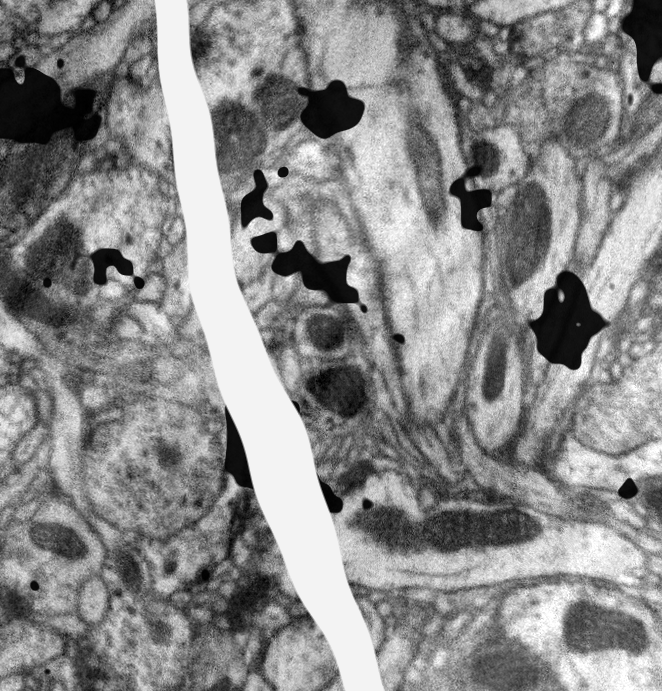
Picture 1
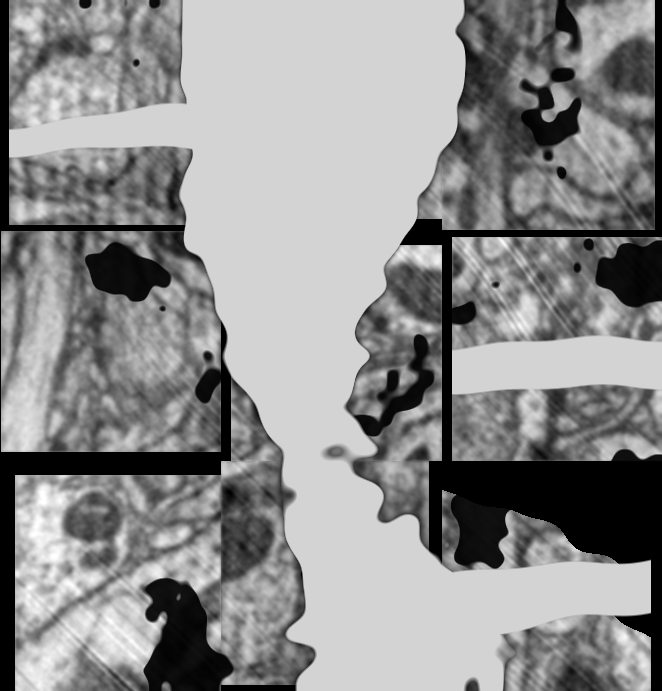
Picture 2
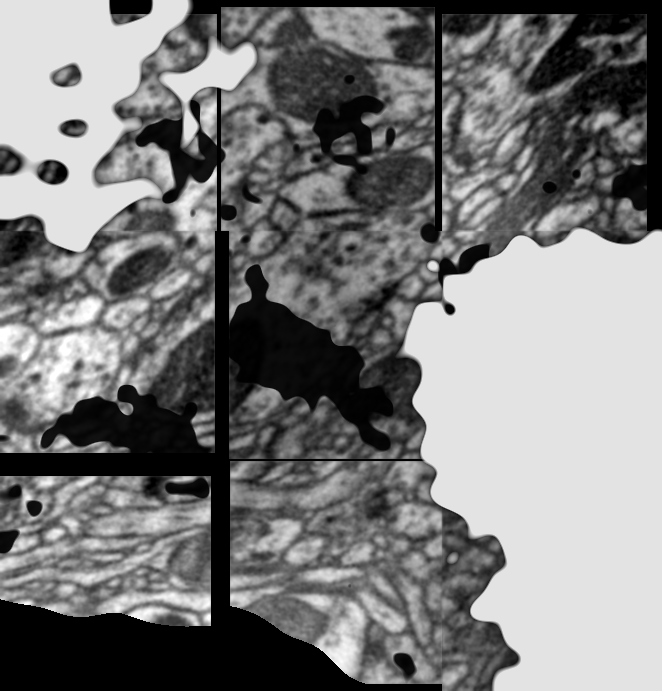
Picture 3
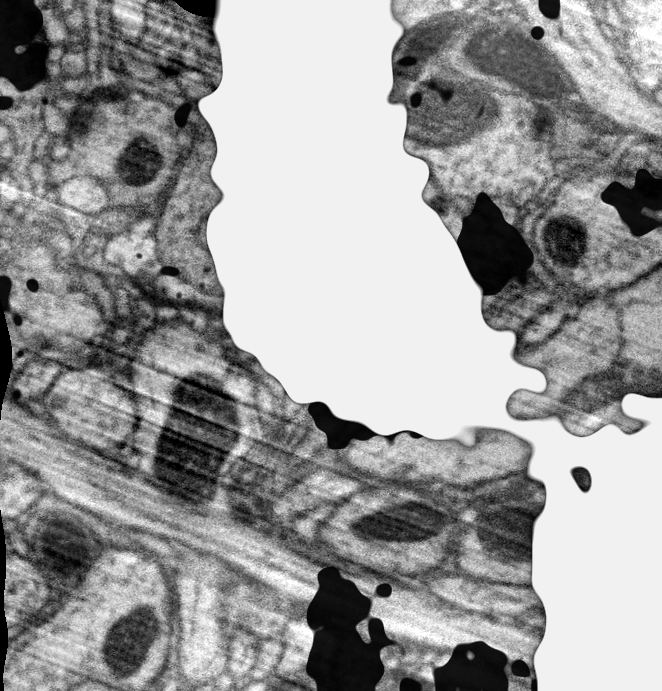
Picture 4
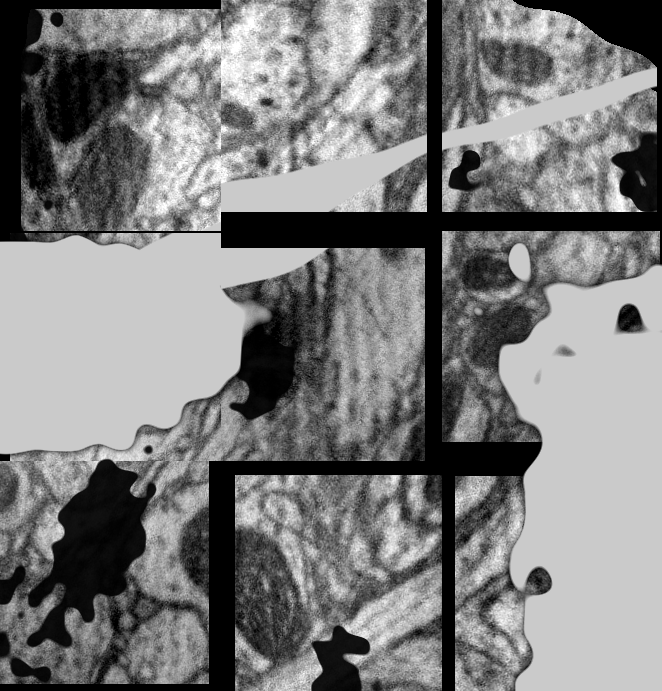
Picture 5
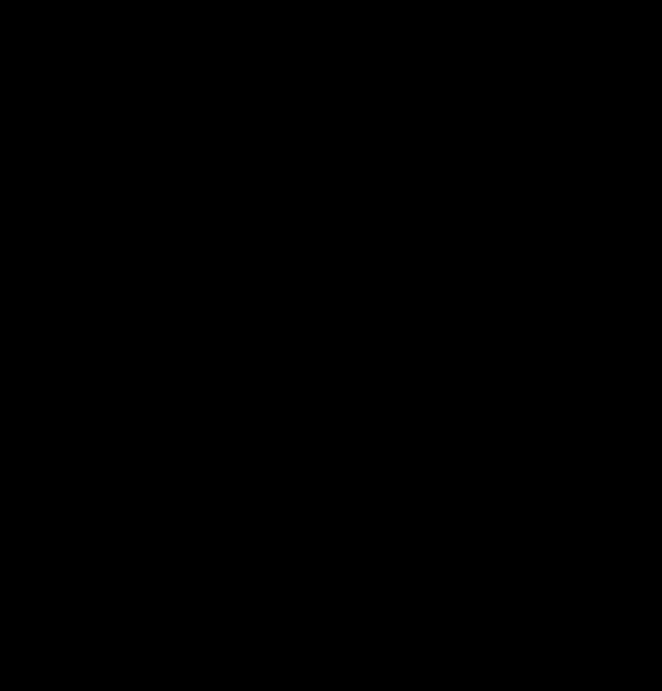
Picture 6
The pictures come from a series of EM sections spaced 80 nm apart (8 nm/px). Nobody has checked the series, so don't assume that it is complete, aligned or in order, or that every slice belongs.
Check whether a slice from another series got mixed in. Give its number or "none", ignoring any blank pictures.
3

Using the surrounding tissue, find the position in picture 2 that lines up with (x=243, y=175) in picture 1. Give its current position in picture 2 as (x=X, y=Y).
(x=122, y=498)

